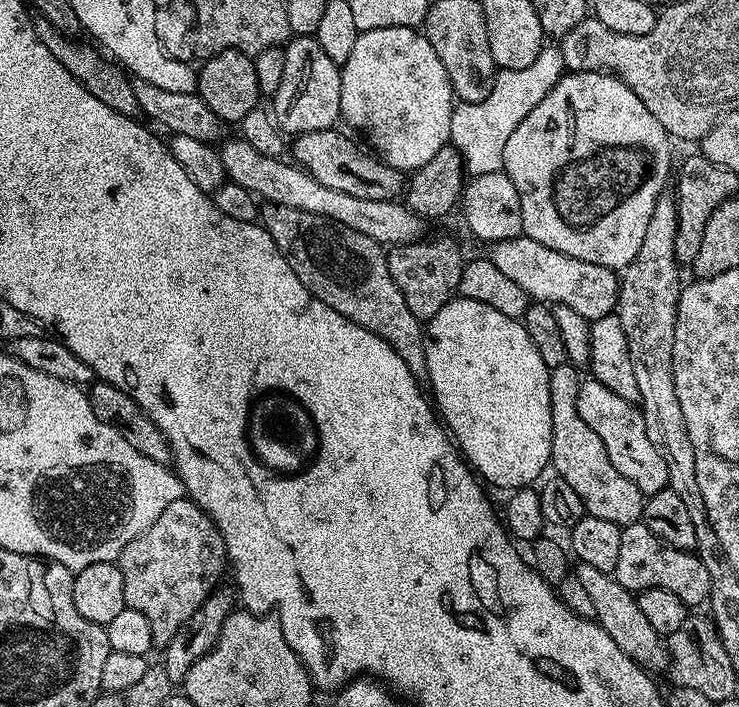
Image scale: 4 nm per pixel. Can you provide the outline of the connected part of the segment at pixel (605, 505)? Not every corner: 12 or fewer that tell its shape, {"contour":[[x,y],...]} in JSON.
{"contour":[[551,369],[551,467],[585,513],[621,526],[645,496],[578,414],[581,369]]}

